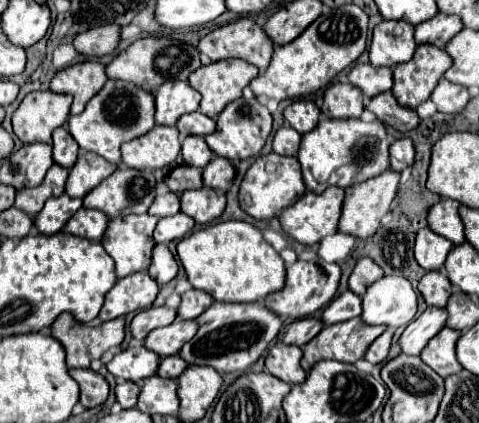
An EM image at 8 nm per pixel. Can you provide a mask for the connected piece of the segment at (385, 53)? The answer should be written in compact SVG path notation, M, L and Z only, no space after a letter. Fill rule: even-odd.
M383 20L373 28L369 46L369 60L373 66L401 64L409 60L417 44L413 40L413 26L401 20Z

